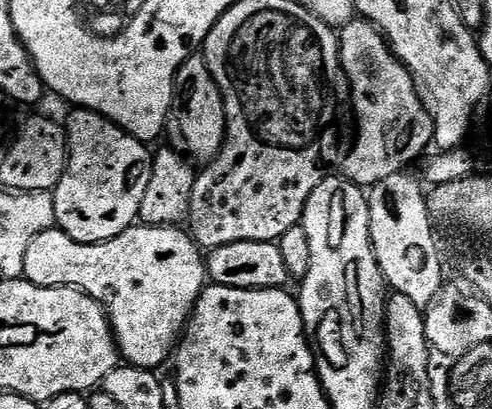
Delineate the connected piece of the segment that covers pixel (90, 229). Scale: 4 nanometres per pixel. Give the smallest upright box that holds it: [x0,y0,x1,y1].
[53,108,153,245]

